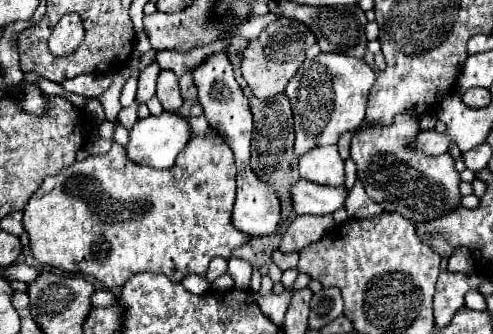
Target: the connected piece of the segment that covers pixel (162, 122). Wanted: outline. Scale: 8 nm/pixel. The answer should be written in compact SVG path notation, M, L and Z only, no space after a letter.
M163 113L159 117L147 117L147 119L137 119L133 129L129 131L129 143L125 145L127 159L139 165L151 165L155 169L167 169L175 165L177 155L183 151L191 137L191 129L187 121L175 113Z

